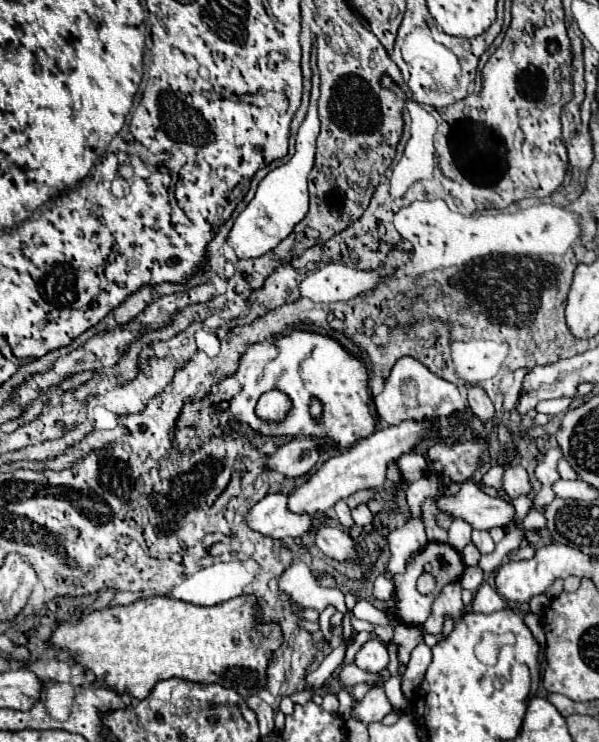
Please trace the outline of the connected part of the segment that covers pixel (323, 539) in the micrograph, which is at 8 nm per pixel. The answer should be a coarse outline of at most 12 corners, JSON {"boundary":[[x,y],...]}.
{"boundary":[[330,525],[314,531],[316,545],[332,559],[354,561],[354,539]]}

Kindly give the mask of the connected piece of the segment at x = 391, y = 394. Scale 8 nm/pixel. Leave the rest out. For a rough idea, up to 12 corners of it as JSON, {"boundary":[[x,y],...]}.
{"boundary":[[414,357],[374,405],[384,425],[462,413],[458,387]]}

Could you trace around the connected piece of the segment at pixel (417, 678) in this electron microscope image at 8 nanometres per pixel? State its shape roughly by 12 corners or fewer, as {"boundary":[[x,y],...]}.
{"boundary":[[420,643],[406,665],[402,691],[406,697],[422,683],[432,651]]}

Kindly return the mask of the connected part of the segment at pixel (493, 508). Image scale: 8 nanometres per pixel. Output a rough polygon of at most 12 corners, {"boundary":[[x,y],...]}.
{"boundary":[[468,479],[436,507],[474,529],[514,529],[514,507]]}

